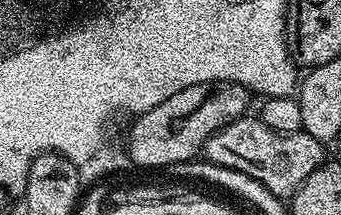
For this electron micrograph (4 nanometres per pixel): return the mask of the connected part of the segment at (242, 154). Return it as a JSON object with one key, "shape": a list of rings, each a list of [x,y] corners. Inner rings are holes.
{"shape":[[[241,118],[230,122],[225,128],[219,128],[205,141],[202,147],[203,155],[210,163],[248,174],[276,196],[291,198],[298,186],[302,186],[302,182],[306,182],[310,174],[314,174],[316,167],[325,163],[325,145],[303,130],[275,132],[259,118],[248,119]]]}

